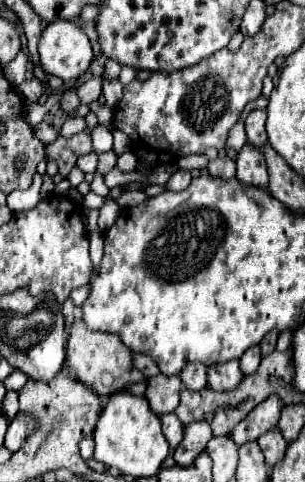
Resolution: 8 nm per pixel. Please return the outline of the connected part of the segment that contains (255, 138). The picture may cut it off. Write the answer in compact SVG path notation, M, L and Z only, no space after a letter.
M251 111L245 119L247 127L247 141L253 147L263 147L267 143L267 131L265 131L265 111Z

